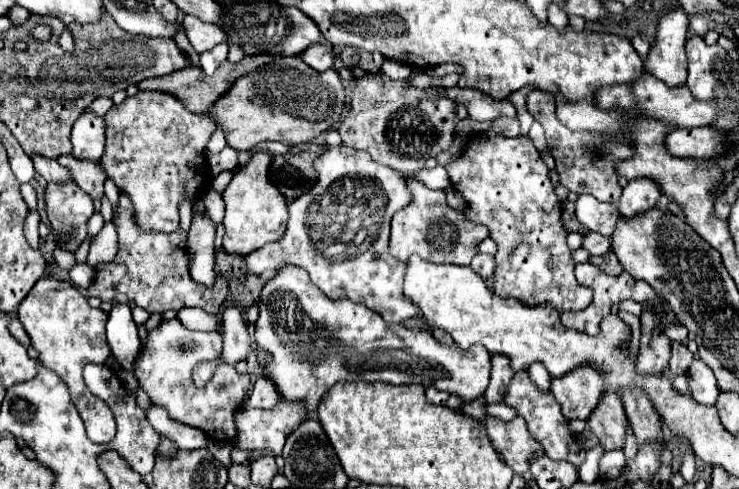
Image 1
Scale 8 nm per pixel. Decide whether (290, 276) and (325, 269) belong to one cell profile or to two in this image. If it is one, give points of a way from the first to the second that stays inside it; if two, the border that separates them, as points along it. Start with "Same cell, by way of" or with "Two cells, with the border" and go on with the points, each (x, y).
Two cells, with the border (265, 281), (270, 281), (275, 277), (279, 269), (285, 268), (287, 265), (294, 265), (306, 270), (310, 275), (312, 284), (315, 284), (328, 297)

